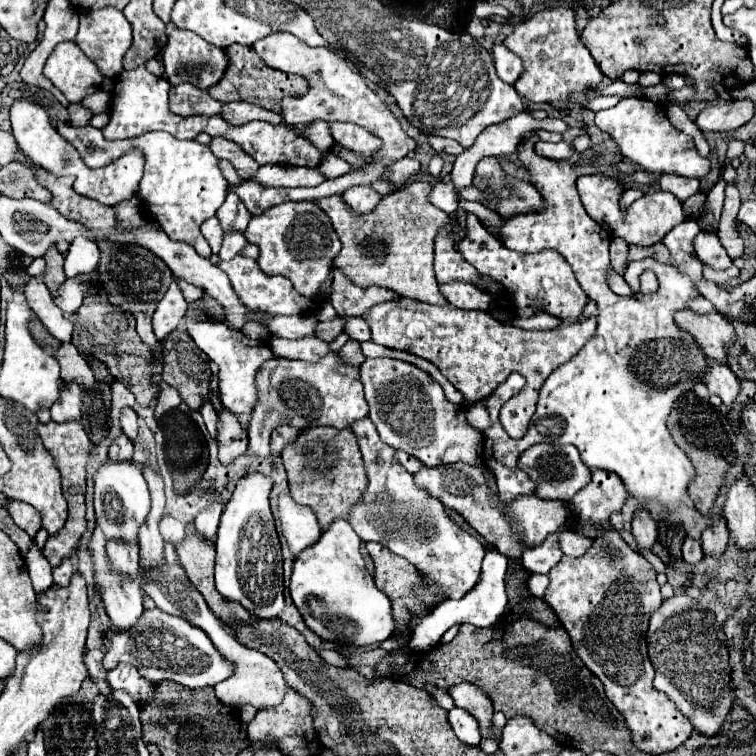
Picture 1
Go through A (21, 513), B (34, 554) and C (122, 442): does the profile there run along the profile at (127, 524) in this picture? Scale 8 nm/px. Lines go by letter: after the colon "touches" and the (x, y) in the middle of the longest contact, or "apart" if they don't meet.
A: apart
B: apart
C: touches (121, 458)

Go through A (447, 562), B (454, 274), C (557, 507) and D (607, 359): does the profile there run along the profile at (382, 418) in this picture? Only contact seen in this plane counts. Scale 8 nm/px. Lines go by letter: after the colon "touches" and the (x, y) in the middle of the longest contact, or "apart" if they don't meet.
A: touches (379, 435)
B: apart
C: touches (452, 463)
D: touches (483, 447)

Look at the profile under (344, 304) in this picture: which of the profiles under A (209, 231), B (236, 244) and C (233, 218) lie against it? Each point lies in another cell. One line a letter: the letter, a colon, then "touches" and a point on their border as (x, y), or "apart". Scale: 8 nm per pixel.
A: apart
B: apart
C: apart

